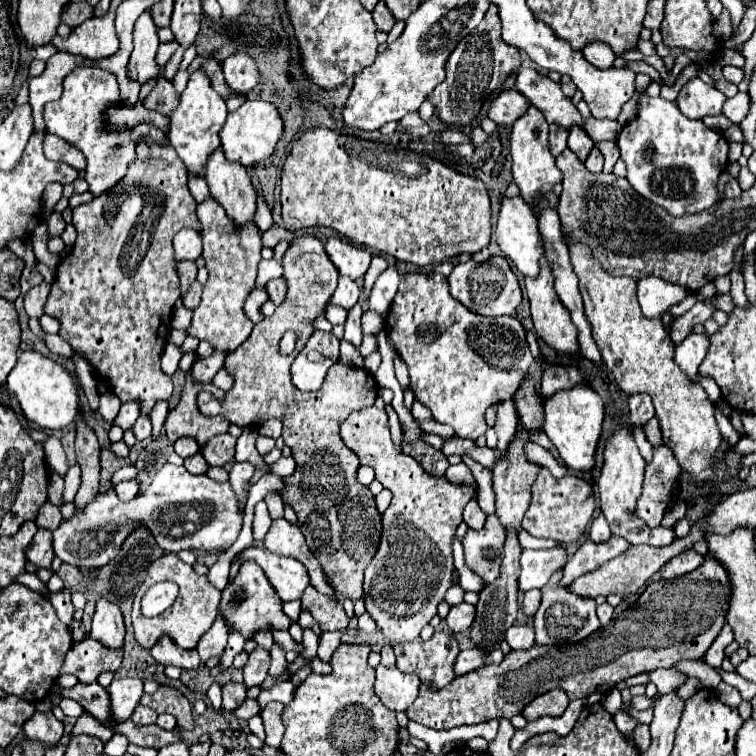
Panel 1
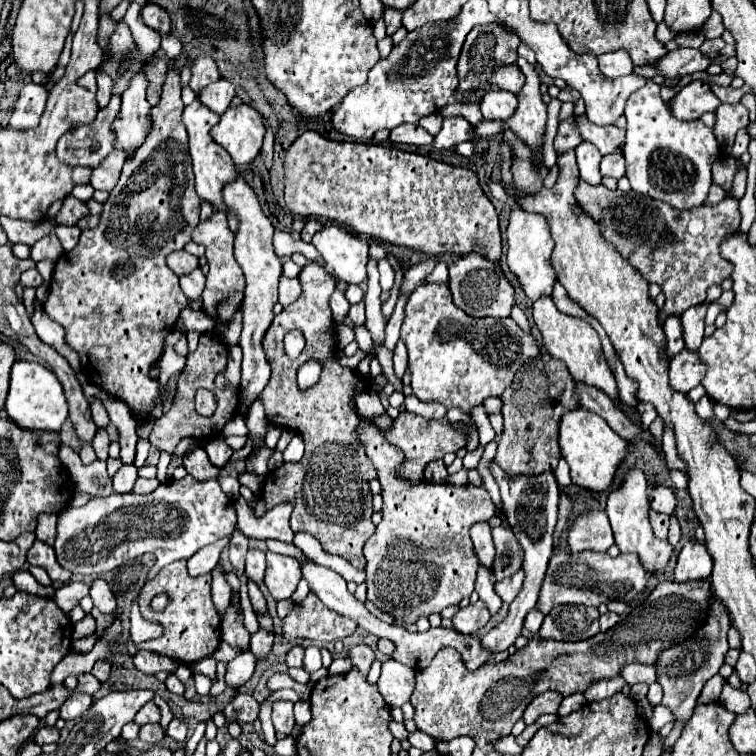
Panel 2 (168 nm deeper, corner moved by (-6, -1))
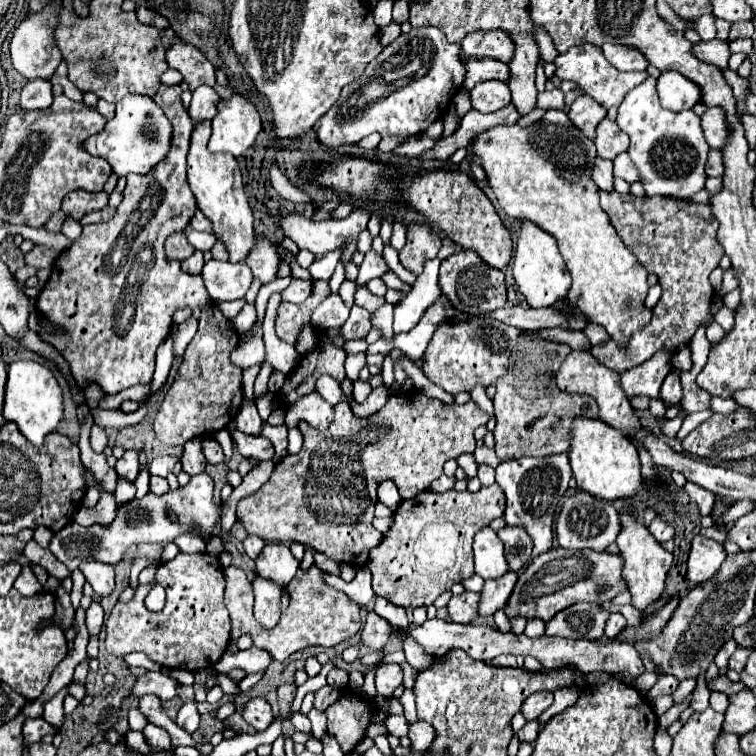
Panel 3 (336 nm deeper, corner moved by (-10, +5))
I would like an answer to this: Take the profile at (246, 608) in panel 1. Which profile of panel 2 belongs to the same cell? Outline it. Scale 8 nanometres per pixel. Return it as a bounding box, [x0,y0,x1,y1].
[245,550,265,582]

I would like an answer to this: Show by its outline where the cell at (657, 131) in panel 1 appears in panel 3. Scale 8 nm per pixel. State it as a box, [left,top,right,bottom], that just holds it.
[617,78,709,198]

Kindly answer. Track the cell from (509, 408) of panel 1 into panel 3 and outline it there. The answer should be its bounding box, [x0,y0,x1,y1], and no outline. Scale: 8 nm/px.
[471,386,493,416]

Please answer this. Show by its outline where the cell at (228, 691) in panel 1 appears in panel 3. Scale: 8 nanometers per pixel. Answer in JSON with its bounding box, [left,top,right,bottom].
[241,698,273,732]

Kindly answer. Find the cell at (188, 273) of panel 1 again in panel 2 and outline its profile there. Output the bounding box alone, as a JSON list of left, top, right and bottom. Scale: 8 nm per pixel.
[167,250,199,276]

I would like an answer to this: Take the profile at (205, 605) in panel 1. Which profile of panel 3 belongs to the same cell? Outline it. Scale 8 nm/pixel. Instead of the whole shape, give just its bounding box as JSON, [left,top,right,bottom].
[105,554,231,672]

